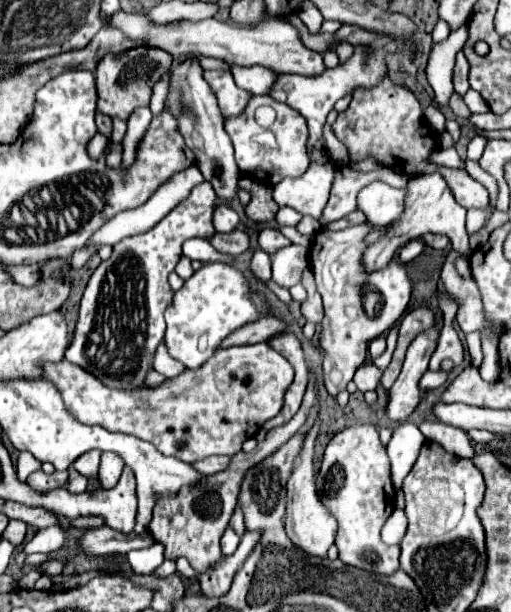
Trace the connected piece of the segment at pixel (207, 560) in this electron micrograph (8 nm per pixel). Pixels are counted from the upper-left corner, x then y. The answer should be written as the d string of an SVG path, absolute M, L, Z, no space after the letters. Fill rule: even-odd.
M310 371L310 383L304 395L304 401L298 409L298 413L284 425L268 431L266 439L258 443L258 447L252 453L244 453L238 451L232 457L232 463L226 471L222 473L214 473L208 475L206 483L202 487L182 487L180 493L174 499L160 499L154 505L154 515L150 521L148 531L154 535L154 539L158 543L164 543L166 547L166 559L178 559L178 557L186 557L192 565L192 569L196 571L196 575L202 575L204 571L208 571L212 565L220 563L224 559L222 549L220 549L220 537L234 513L236 501L238 501L238 491L242 487L242 479L246 475L246 471L258 463L262 463L262 459L270 457L274 451L278 451L278 447L282 447L284 443L290 441L292 435L296 435L300 431L300 427L306 423L310 407L314 407L318 403L318 381L316 381L316 373ZM182 517L182 523L176 523L174 519Z

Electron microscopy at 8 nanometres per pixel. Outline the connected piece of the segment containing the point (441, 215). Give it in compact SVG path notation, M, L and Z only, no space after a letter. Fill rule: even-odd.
M436 171L436 173L426 173L426 175L416 177L416 179L410 179L408 181L408 195L406 195L406 211L404 211L402 219L398 223L394 223L394 229L392 229L390 235L386 235L384 239L372 243L366 249L364 267L368 271L384 267L404 243L408 243L412 239L420 239L426 233L444 233L444 235L448 235L452 245L454 245L454 251L458 251L462 257L470 257L472 249L468 245L468 235L466 235L466 229L464 229L464 223L466 223L466 209L460 207L454 201L454 195L448 189L446 179L442 177L442 173Z

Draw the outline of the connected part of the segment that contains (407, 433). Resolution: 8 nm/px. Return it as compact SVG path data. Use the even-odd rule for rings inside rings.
M402 421L396 425L392 439L386 445L390 465L392 465L392 483L394 483L396 491L402 491L400 489L402 481L406 479L408 471L412 469L424 441L426 441L426 437L420 433L420 429L414 423Z

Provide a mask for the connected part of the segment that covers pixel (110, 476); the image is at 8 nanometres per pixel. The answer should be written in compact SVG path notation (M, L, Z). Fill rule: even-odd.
M102 453L102 461L100 461L100 481L102 487L114 487L120 479L124 463L118 459L118 455L110 455L110 453Z

